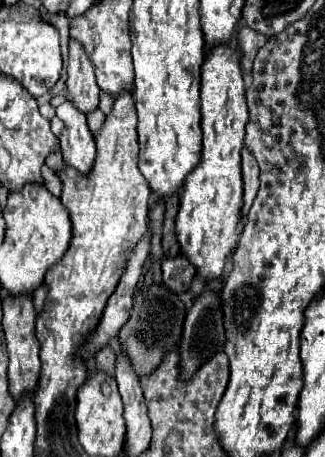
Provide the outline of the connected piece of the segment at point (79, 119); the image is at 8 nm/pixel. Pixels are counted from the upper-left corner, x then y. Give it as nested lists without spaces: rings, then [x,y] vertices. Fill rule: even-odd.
[[[65,101],[57,107],[57,117],[65,123],[63,135],[59,137],[63,161],[81,175],[89,175],[95,161],[95,141],[87,129],[85,115]]]

